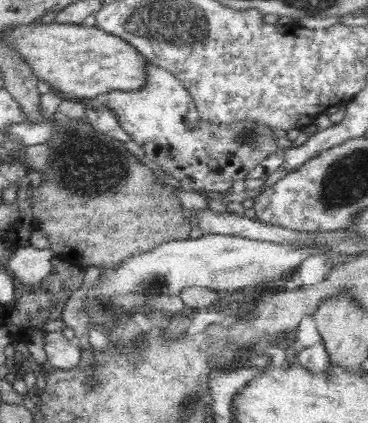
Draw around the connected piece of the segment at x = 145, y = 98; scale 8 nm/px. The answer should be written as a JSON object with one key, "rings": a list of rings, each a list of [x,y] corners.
{"rings":[[[151,64],[149,67],[149,86],[146,89],[136,92],[108,92],[106,96],[108,96],[107,106],[112,109],[120,126],[130,135],[131,140],[143,148],[149,160],[178,180],[186,190],[226,191],[233,185],[241,183],[262,160],[269,160],[276,155],[274,154],[276,134],[272,127],[252,119],[220,124],[202,119],[198,105],[190,92],[170,72],[156,65]]]}

